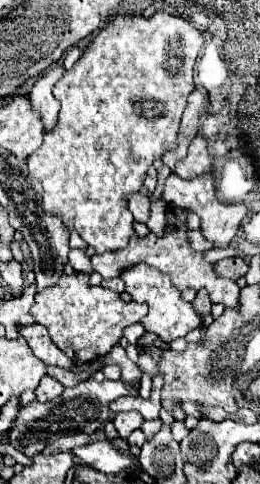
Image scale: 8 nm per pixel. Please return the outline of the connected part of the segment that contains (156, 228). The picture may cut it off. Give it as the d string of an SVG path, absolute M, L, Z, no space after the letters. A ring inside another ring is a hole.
M158 200L154 206L152 206L152 214L150 214L150 220L146 224L150 228L152 234L156 234L158 238L162 238L166 234L166 202L164 200Z

